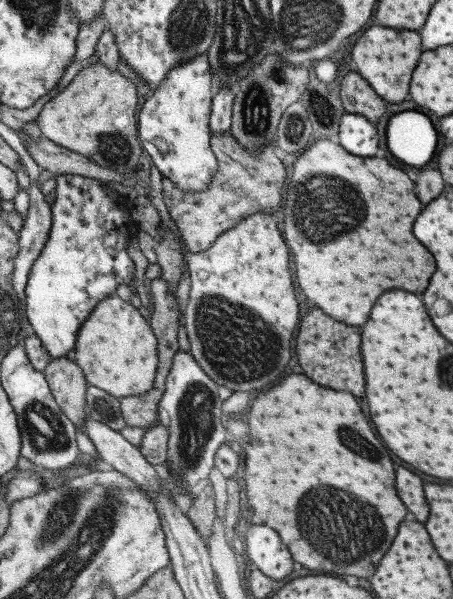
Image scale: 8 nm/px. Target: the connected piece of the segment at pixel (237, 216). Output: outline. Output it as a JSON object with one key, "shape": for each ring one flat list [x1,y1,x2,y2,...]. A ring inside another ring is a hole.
{"shape":[[232,131,212,133,213,149,218,155,218,174,205,192,183,192,169,178,162,180,162,192,170,218,175,222,185,247,195,254,209,250,218,238,235,228,244,218,262,212,271,214,281,208,281,190,285,180,283,164,277,157,259,162,235,137]]}

